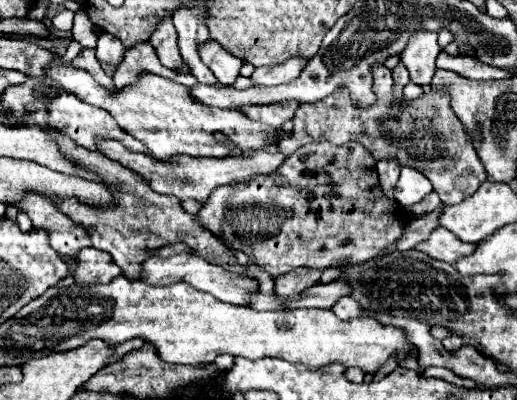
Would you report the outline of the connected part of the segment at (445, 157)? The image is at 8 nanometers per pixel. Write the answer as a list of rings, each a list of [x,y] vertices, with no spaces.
[[[374,65],[372,75],[374,75],[372,85],[374,85],[374,95],[376,95],[376,103],[372,107],[358,109],[352,103],[346,87],[340,87],[338,91],[334,91],[326,99],[320,99],[314,103],[304,103],[304,105],[300,105],[296,117],[292,119],[294,121],[294,135],[288,141],[280,143],[280,151],[284,155],[288,155],[306,143],[324,141],[324,139],[330,141],[332,145],[344,145],[348,141],[356,141],[356,143],[362,143],[376,161],[398,159],[398,163],[402,167],[412,167],[412,169],[418,169],[420,173],[424,173],[430,179],[430,183],[434,185],[434,191],[438,193],[438,197],[444,205],[454,205],[454,203],[460,203],[466,197],[470,197],[484,183],[486,169],[484,169],[482,161],[478,159],[476,149],[474,149],[470,137],[466,135],[460,119],[450,109],[450,95],[446,91],[436,91],[436,93],[420,95],[418,99],[412,99],[412,101],[402,97],[400,107],[398,107],[394,101],[394,95],[392,95],[394,81],[392,81],[390,69],[386,69],[384,65]]]

